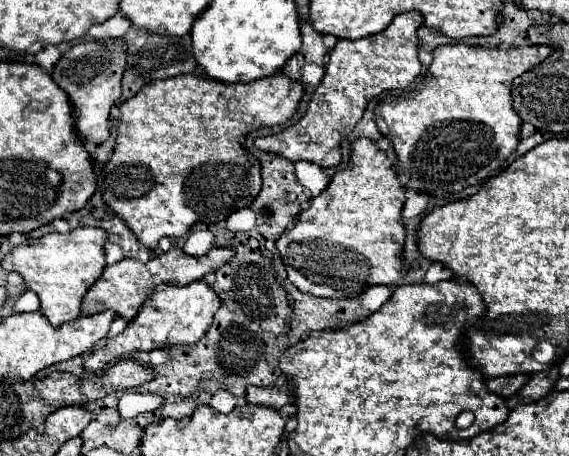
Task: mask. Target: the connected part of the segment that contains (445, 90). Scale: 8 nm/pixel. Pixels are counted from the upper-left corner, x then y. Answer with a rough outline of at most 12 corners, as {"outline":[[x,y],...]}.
{"outline":[[438,46],[374,110],[406,186],[442,198],[520,142],[514,78],[552,54]]}

